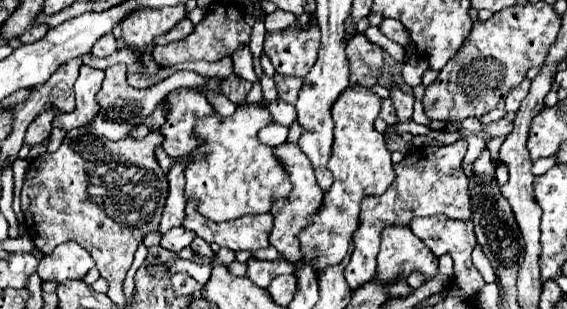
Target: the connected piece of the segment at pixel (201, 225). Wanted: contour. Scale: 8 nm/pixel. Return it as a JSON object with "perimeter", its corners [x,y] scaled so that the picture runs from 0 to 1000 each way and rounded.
{"perimeter":[[[330,650],[326,670],[326,715],[323,735],[340,748],[347,767],[362,773],[369,793],[383,786],[386,799],[400,799],[407,812],[453,812],[467,806],[474,793],[474,754],[481,735],[481,696],[460,689],[460,696],[429,696],[425,709],[400,715],[400,722],[379,722],[372,709],[362,709],[347,683],[347,650]]]}

